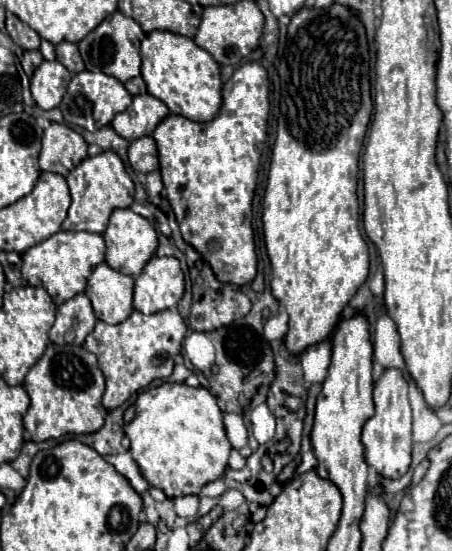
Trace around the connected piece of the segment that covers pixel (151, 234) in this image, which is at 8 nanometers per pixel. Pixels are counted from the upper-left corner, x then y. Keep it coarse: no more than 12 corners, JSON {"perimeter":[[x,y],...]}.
{"perimeter":[[130,208],[114,210],[106,264],[138,276],[158,248],[154,226]]}

